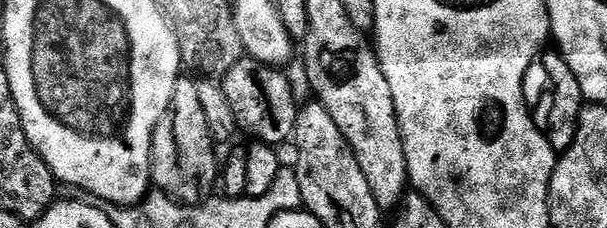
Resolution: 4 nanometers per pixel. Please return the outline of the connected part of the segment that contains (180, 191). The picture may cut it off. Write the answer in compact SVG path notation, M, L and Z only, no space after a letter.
M183 78L177 84L177 89L173 95L173 107L171 109L171 120L173 116L173 140L177 143L177 165L174 168L164 168L161 162L154 163L152 183L156 185L160 191L169 193L170 196L176 198L180 203L186 206L197 206L202 203L204 196L212 197L213 183L219 180L219 164L217 168L217 156L213 153L215 149L215 141L209 132L209 123L207 122L207 114L203 112L203 102L199 100L199 90L197 89L198 81L196 79L189 80Z

